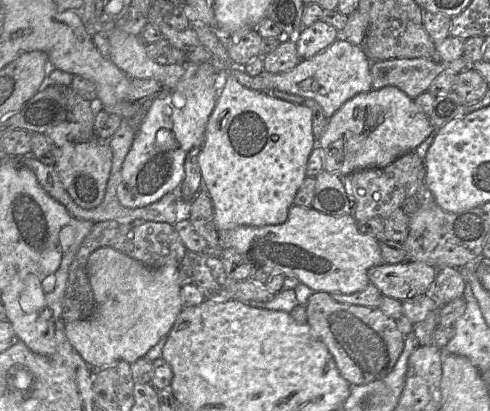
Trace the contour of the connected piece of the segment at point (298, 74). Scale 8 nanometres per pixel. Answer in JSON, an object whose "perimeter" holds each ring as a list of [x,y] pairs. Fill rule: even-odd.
{"perimeter":[[[336,39],[329,47],[309,59],[301,60],[291,70],[259,74],[266,91],[279,90],[318,102],[329,119],[346,101],[372,87],[372,62],[364,50],[345,39]]]}

